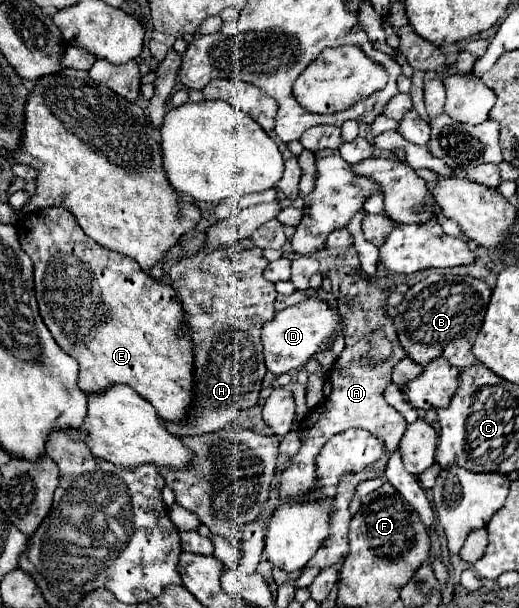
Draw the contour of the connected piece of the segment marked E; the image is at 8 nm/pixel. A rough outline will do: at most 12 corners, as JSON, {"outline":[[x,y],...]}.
{"outline":[[65,208],[17,222],[79,388],[191,404],[177,292]]}

